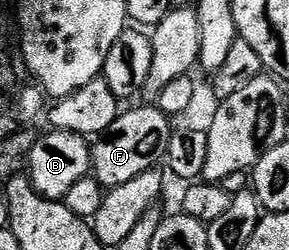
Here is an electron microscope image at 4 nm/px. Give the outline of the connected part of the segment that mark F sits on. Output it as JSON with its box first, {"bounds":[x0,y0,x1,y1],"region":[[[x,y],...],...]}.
{"bounds":[91,106,172,189],"region":[[[142,106],[132,111],[124,110],[113,121],[113,125],[109,125],[109,129],[105,129],[91,143],[93,178],[105,189],[125,185],[125,181],[133,181],[133,177],[141,177],[141,173],[156,170],[167,158],[172,120],[158,106]]]}

